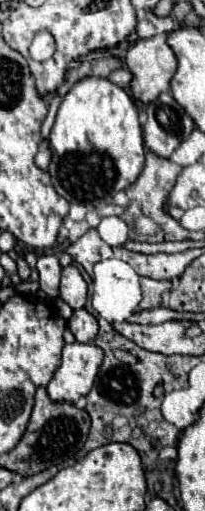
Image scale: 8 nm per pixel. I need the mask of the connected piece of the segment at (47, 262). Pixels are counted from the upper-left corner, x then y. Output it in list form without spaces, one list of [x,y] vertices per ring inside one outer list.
[[[42,255],[38,257],[36,269],[40,273],[40,289],[50,297],[56,299],[60,295],[58,287],[60,287],[60,263],[56,255]]]

